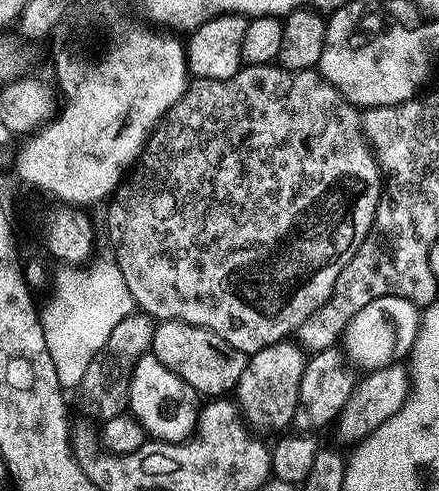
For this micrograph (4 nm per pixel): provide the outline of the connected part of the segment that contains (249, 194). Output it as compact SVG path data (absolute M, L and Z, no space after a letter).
M249 64L240 68L237 74L233 74L233 78L225 78L224 80L192 79L190 83L182 89L182 91L184 90L183 96L181 92L173 107L167 111L166 116L155 124L154 131L148 136L147 143L143 145L138 159L110 197L109 203L106 205L106 207L108 206L107 236L111 239L112 250L115 251L113 253L114 262L125 278L125 286L129 286L129 294L135 299L135 306L138 311L159 322L164 320L183 320L185 323L192 324L193 326L208 328L216 332L221 338L225 338L225 342L229 342L229 346L250 354L261 350L265 346L277 344L283 339L286 339L288 337L286 335L290 331L291 333L296 331L301 322L305 318L309 318L313 310L319 309L331 297L332 287L336 284L341 270L352 260L353 254L360 249L361 242L365 240L369 234L369 230L373 226L375 215L377 214L377 206L379 205L379 198L383 194L385 184L381 179L379 163L375 161L375 153L372 152L371 145L368 144L367 139L363 137L363 127L359 121L361 115L360 109L356 105L350 104L329 81L319 75L318 71L306 68L300 72L291 72L289 69L280 68L275 64Z

